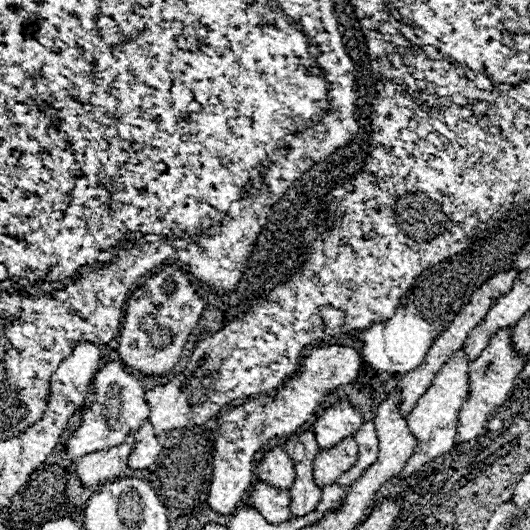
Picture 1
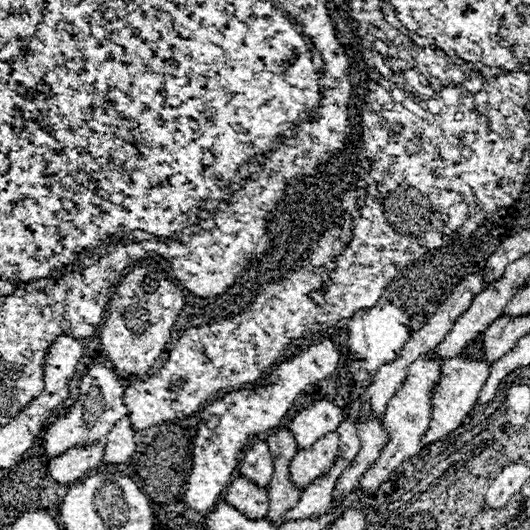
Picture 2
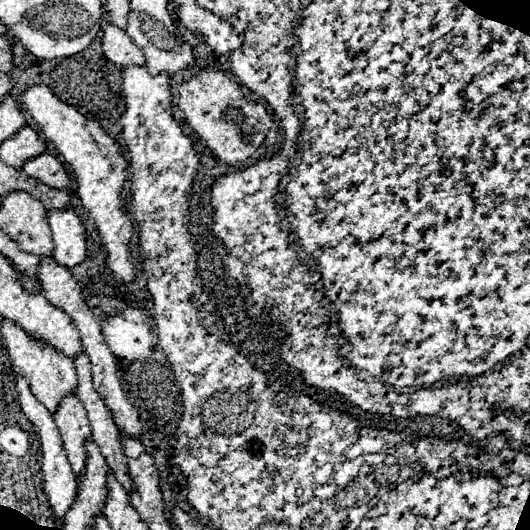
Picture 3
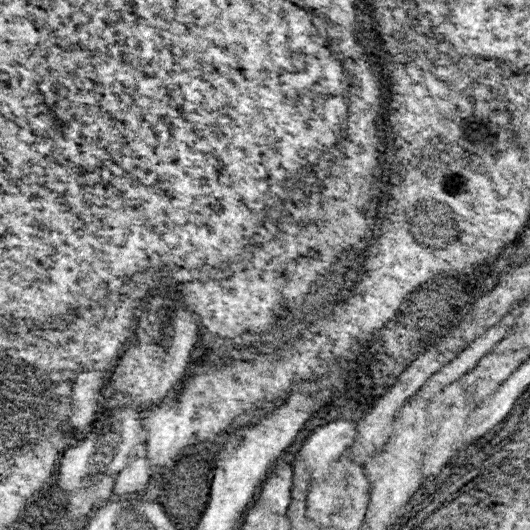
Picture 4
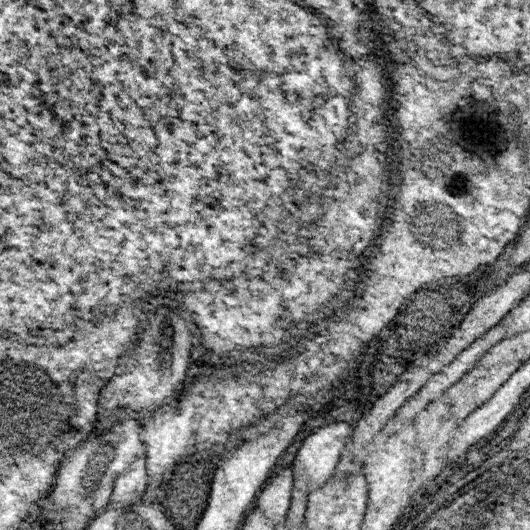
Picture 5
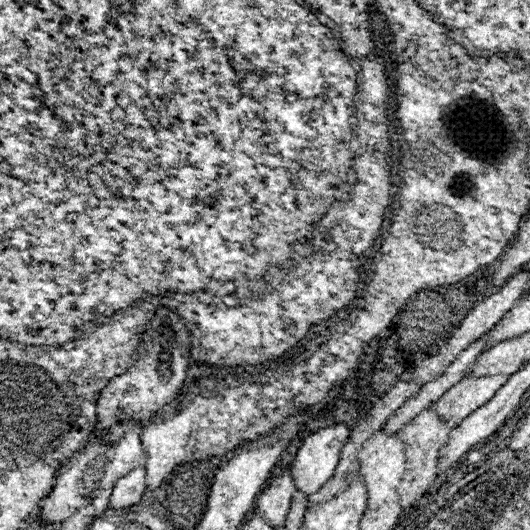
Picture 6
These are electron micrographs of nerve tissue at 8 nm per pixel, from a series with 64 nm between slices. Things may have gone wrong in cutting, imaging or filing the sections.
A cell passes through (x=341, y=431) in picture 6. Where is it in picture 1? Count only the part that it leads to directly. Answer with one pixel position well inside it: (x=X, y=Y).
(x=340, y=421)

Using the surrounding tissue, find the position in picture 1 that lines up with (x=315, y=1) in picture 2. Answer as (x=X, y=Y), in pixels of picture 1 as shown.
(x=329, y=12)

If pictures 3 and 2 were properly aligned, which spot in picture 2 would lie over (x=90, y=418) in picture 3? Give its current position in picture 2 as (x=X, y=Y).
(x=470, y=337)

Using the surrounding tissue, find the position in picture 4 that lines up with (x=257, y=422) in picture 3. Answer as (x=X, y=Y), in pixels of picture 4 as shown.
(x=427, y=192)

